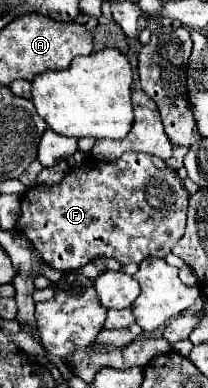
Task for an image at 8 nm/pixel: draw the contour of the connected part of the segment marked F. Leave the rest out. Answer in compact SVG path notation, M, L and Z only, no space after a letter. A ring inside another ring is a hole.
M125 152L115 162L87 160L83 166L73 168L59 184L55 186L33 186L23 194L21 216L17 220L17 230L23 232L43 260L59 272L77 270L91 262L97 256L117 258L121 264L141 262L149 256L165 258L173 244L185 232L189 194L183 188L183 180L175 170L167 168L165 162L151 154Z

